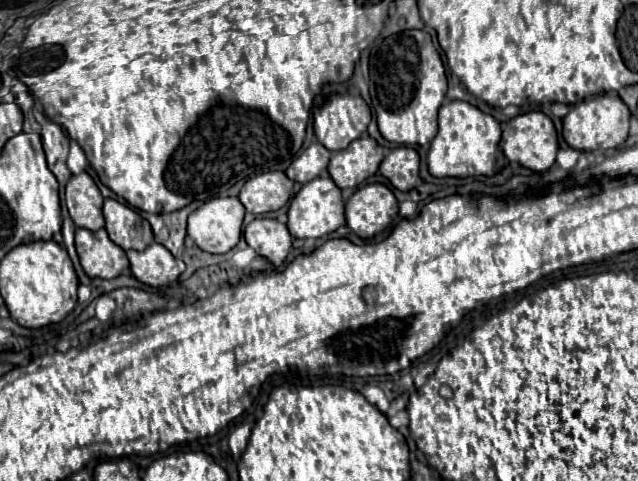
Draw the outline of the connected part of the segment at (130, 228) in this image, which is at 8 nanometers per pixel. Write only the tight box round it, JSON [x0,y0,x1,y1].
[103,199,153,251]

